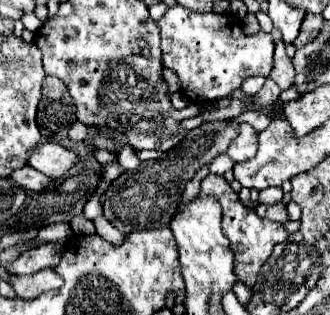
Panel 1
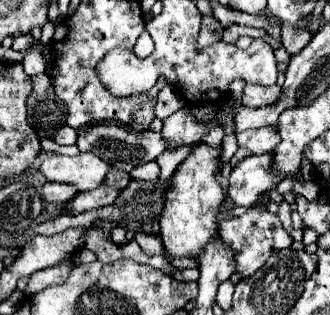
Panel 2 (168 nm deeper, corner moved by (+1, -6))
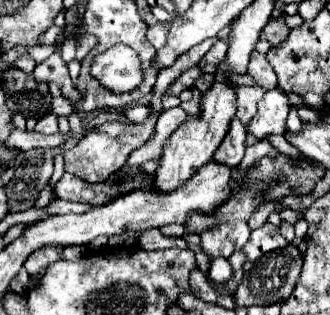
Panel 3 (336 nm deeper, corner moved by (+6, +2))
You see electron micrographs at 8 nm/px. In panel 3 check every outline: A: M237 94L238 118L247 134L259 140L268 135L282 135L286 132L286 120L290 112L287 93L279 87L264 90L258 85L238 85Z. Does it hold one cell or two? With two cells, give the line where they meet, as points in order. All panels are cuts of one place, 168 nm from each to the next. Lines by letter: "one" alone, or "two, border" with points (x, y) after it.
A: two, border (267, 90), (257, 103), (256, 112), (245, 128)

